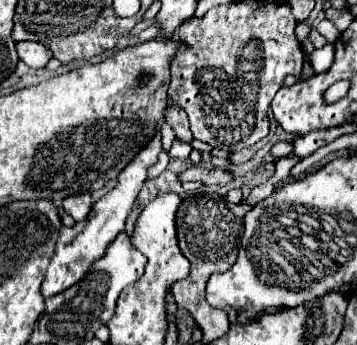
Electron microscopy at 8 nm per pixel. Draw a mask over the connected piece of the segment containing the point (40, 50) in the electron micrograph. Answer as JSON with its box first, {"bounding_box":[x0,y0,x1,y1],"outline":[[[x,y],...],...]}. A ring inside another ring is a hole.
{"bounding_box":[17,41,51,67],"outline":[[[19,41],[17,43],[17,55],[19,59],[29,67],[45,67],[45,63],[51,59],[51,53],[45,45],[37,41]]]}

